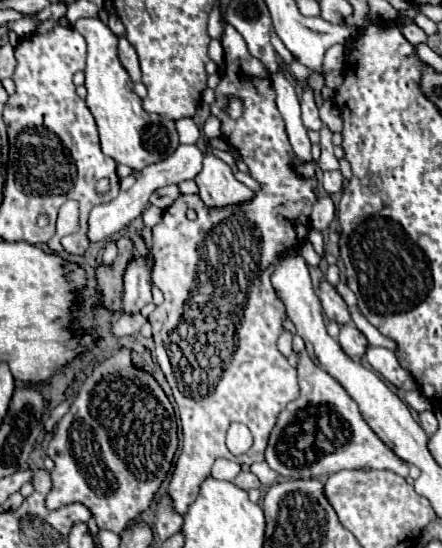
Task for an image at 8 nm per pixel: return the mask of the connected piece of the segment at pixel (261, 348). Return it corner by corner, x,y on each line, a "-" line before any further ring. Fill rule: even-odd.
224,24
222,46
226,70
216,88
216,104
212,104
212,114
222,120
224,136
248,164
250,176
260,182
262,190
256,192
256,200
252,200
252,204
244,204
244,208
206,208
198,196
192,196
192,250
152,250
156,260
152,280
162,290
164,302
156,306
148,320
154,330
158,364
174,392
182,422
182,452
176,460
168,486
168,494
172,500
176,500
176,510
180,514
184,514
192,500
196,500
200,484
210,476
210,468
216,458
228,458
238,464
262,462
268,436
278,420
278,414
288,402
300,396
296,368
292,368
286,356
282,356
276,348
276,340
284,332
284,304
270,286
268,276
276,266
276,256
280,256
284,248
292,248
292,244
300,246
306,240
310,228
308,216
312,204
316,202
316,180
302,178
294,170
298,160
292,156
284,120
274,102
268,70
248,52
244,38
234,28
228,28
228,24
-
232,96
240,98
244,106
244,112
238,120
232,120
226,112
-
264,272
266,280
260,278
-
232,422
246,424
254,438
252,448
242,456
234,456
226,448
226,430

